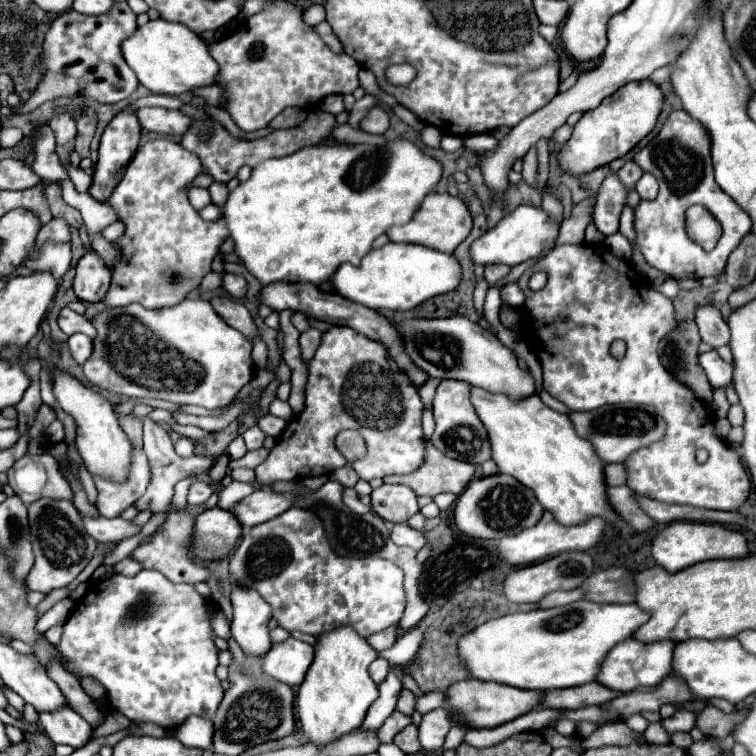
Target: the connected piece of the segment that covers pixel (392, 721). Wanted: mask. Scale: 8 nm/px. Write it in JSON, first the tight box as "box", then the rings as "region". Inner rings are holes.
{"box":[378,711,412,743],"region":[[[394,711],[386,721],[384,721],[384,725],[378,729],[378,733],[380,733],[380,741],[382,743],[392,743],[392,739],[394,739],[394,735],[398,733],[398,731],[402,731],[406,725],[410,725],[412,723],[412,717],[410,715],[404,715],[404,713],[400,713],[400,711]]]}

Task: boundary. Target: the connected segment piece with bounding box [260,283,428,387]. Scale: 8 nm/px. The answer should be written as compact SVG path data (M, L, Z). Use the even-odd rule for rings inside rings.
M272 283L272 285L262 287L260 299L262 299L264 305L272 307L274 311L292 309L292 311L304 313L306 317L328 321L328 323L334 323L334 325L352 327L356 333L362 333L362 335L366 335L366 337L370 337L374 341L384 343L386 349L388 349L388 353L392 355L392 359L396 359L398 367L402 367L402 371L408 373L408 377L412 379L412 383L416 387L420 387L428 379L428 375L424 371L420 371L418 367L414 367L412 361L408 359L408 355L404 351L404 343L400 343L400 335L396 335L396 329L392 327L392 323L386 317L382 317L380 313L376 313L374 309L368 309L368 307L358 305L354 301L348 301L348 299L344 299L338 293L324 293L316 285L312 285L312 283Z

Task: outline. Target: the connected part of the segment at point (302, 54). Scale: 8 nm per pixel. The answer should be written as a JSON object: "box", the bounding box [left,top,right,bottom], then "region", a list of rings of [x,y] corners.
{"box":[208,1,360,131],"region":[[[286,1],[268,3],[244,27],[210,43],[208,51],[220,65],[216,85],[224,89],[224,109],[244,131],[266,127],[286,107],[306,109],[326,95],[346,95],[360,87],[360,65],[346,53],[332,53],[320,35],[304,23],[302,9]]]}

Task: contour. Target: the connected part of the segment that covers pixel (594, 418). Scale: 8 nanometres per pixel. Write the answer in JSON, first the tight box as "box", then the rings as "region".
{"box":[570,403,666,463],"region":[[[634,403],[622,405],[604,405],[592,411],[572,411],[570,421],[580,437],[592,443],[596,455],[604,463],[622,463],[634,451],[648,447],[654,441],[660,441],[666,433],[664,419],[652,413],[648,407],[640,407]]]}

